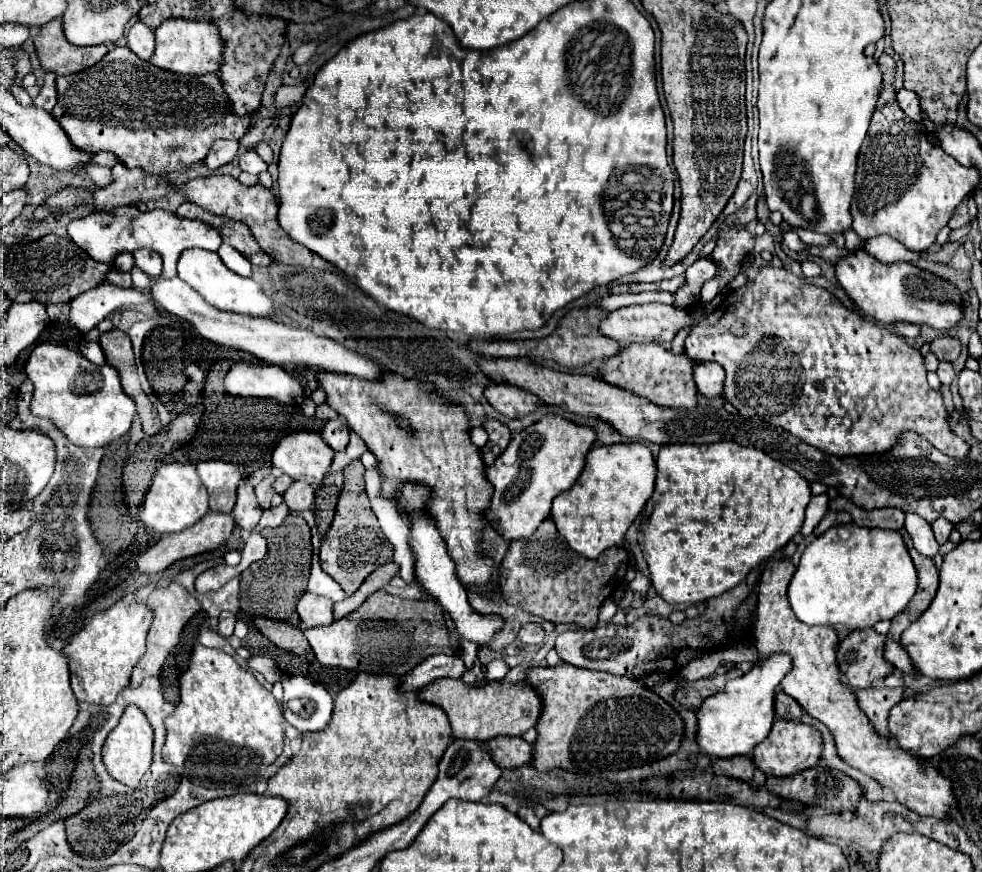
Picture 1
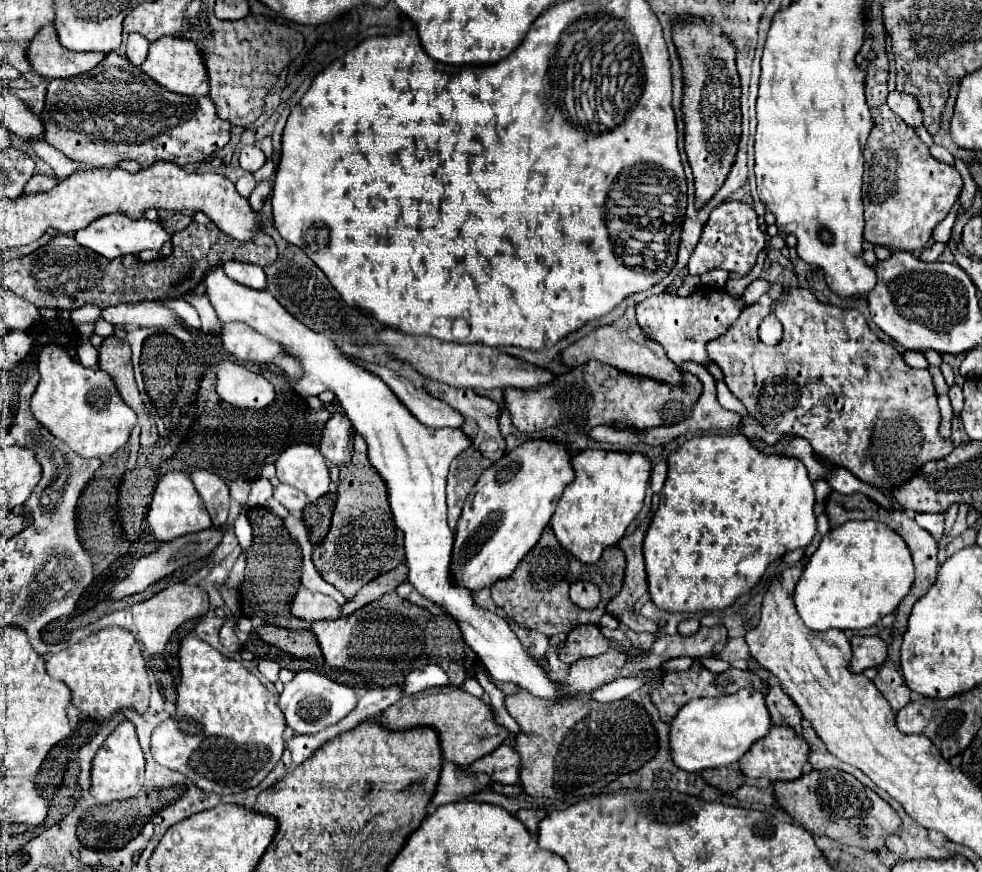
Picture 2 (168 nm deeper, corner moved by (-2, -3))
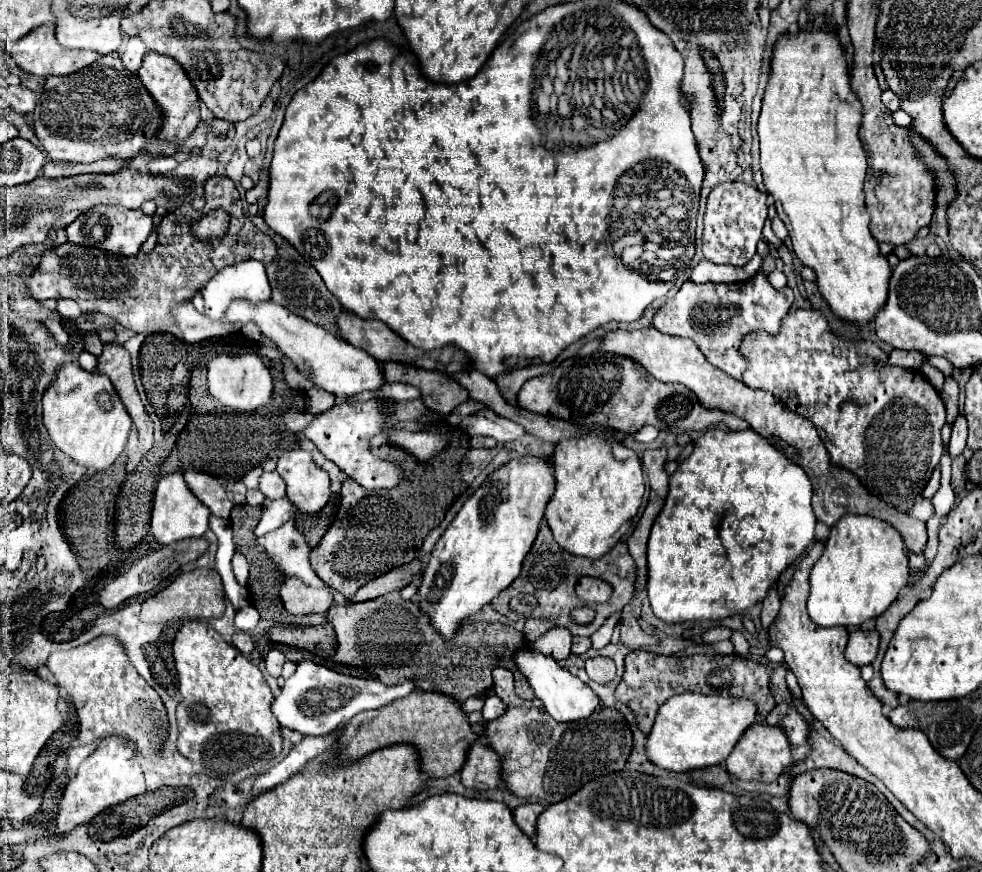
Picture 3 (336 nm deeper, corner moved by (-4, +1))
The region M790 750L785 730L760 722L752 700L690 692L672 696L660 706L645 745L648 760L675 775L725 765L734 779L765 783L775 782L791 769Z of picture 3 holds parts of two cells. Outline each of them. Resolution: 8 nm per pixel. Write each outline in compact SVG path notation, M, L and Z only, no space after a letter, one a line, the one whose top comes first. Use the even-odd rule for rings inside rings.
M690 692L675 695L658 709L653 728L648 733L645 755L648 755L648 760L657 767L672 771L675 775L682 775L678 772L686 772L688 775L695 769L725 765L725 760L730 756L740 738L743 738L744 732L751 728L752 724L759 722L756 704L750 699Z
M759 722L752 724L751 728L744 732L743 738L740 738L730 756L725 760L725 768L734 779L775 782L781 774L791 769L793 760L790 750L790 740L783 728Z

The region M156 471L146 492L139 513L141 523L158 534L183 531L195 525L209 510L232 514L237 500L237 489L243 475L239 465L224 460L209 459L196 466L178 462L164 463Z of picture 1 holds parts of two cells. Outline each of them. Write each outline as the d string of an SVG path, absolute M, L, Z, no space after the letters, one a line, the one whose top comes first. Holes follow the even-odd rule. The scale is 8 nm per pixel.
M209 459L196 464L198 475L207 489L209 510L232 514L237 500L237 489L243 475L239 465L224 460Z
M171 462L159 466L141 505L140 521L161 535L188 529L209 511L207 489L193 465Z

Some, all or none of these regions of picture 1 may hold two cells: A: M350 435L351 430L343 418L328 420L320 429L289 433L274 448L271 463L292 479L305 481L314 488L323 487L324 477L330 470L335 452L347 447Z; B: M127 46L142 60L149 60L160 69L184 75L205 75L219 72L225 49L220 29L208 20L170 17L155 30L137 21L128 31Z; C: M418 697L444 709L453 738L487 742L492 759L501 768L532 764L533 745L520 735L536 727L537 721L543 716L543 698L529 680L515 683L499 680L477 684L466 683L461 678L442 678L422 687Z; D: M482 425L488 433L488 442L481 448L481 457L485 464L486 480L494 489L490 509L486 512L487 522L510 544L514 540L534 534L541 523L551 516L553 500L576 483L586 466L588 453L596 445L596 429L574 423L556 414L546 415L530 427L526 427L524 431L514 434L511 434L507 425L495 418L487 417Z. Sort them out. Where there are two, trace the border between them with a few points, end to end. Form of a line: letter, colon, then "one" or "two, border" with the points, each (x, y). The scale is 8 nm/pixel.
A: two, border (318, 429), (317, 431), (321, 438), (334, 452)
B: two, border (155, 30), (155, 48), (149, 60)
C: two, border (519, 736), (498, 735), (487, 742)
D: two, border (512, 434), (503, 451), (491, 464), (485, 466)

